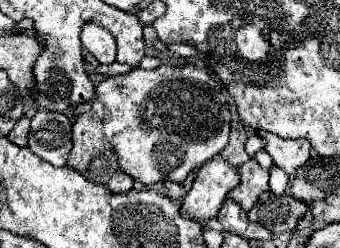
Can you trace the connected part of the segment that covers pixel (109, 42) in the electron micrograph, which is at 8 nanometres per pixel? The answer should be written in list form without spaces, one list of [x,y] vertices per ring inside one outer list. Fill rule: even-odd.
[[[88,23],[82,29],[82,43],[84,49],[92,53],[100,65],[110,65],[116,61],[116,41],[112,39],[108,29]]]

